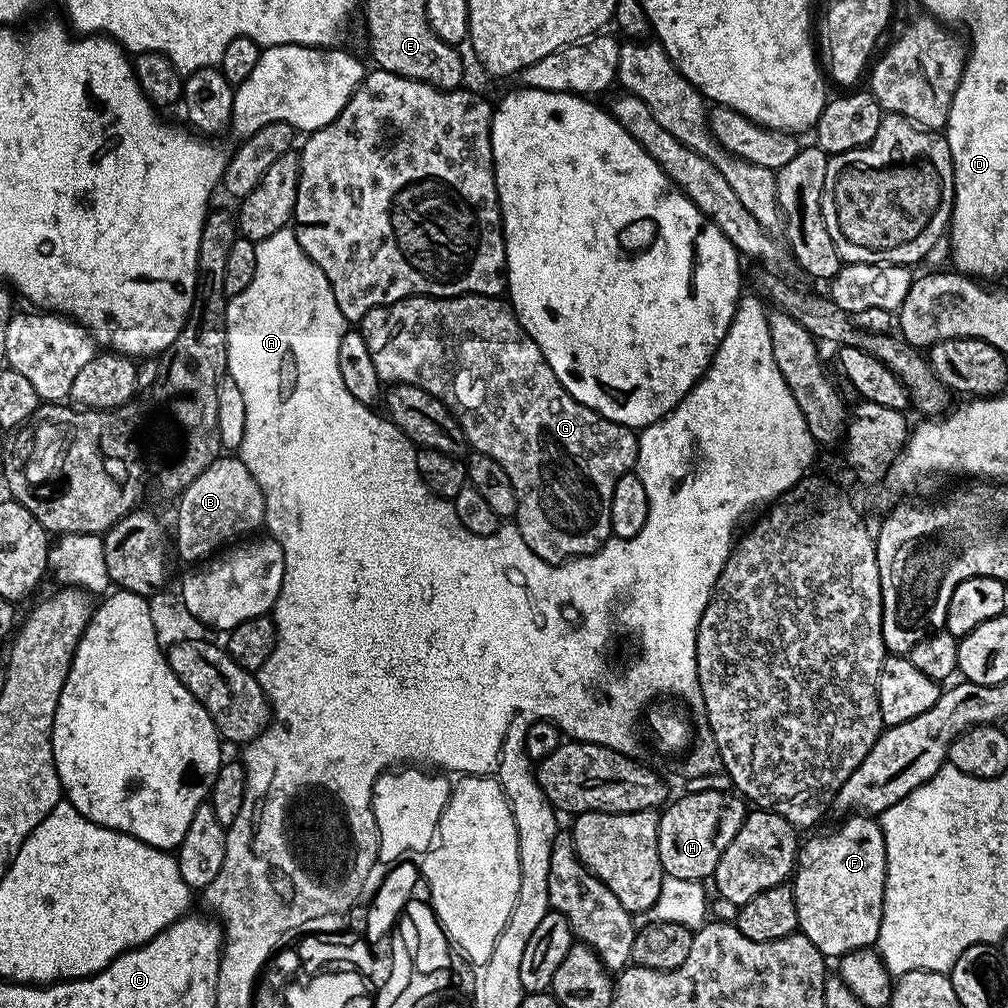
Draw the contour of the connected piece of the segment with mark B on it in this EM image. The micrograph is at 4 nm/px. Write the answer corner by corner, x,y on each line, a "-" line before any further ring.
232,454
217,456
214,462
206,466
206,470
202,470
202,474
198,474
198,478
194,478
194,482
190,482
190,486
179,493
178,500
174,552
184,560
203,561
219,553
229,542
247,537
244,536
247,532
264,524
262,490
250,470
246,470
243,462

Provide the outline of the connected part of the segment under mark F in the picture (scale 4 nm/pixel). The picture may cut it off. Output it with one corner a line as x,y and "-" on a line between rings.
852,814
841,828
829,836
812,836
803,841
794,869
794,891
798,906
799,931
825,958
839,958
860,948
871,949
878,938
884,917
884,887
886,886
886,842
879,819
868,814

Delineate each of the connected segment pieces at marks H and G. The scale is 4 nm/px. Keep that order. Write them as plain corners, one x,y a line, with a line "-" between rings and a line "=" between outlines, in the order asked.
704,788
701,792
688,792
677,800
675,797
659,813
658,858
665,876
704,882
707,876
709,879
715,873
722,850
730,846
734,834
738,834
750,811
743,796
732,790
727,791
=
464,296
464,304
468,304
468,308
464,308
464,312
468,312
468,324
464,324
464,332
468,332
468,372
464,372
464,376
460,376
460,384
456,384
456,388
452,388
452,384
444,384
444,392
452,392
452,396
448,396
447,411
451,412
459,422
460,429
464,432
464,438
468,441
469,449
494,458
494,462
498,462
498,466
502,466
502,470
506,470
506,474
510,478
510,486
514,486
514,494
518,498
514,526
522,534
526,546
530,546
530,550
534,550
534,554
538,554
538,558
549,560
551,564
574,560
577,556
588,556
591,552
597,552
612,536
610,498
614,494
614,486
618,482
618,478
622,478
622,474
631,472
636,467
637,433
625,424
607,420
602,414
577,402
564,389
562,382
558,382
558,378
554,374
554,370
550,370
542,350
517,320
516,313
505,301
504,304
502,301
503,299
494,296

